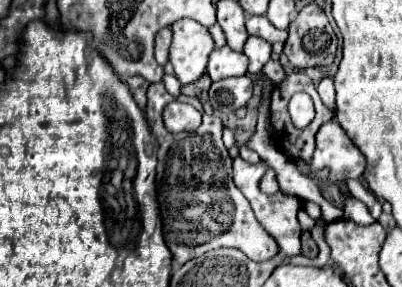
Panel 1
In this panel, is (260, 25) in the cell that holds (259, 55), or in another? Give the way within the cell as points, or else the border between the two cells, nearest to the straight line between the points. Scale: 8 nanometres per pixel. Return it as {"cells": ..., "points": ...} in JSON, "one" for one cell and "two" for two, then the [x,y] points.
{"cells":"two","points":[[249,36],[261,37],[262,39],[265,39],[266,41],[268,41],[268,43],[271,44]]}

